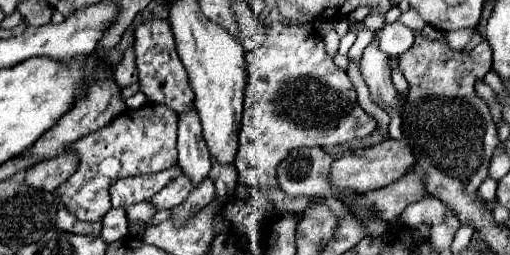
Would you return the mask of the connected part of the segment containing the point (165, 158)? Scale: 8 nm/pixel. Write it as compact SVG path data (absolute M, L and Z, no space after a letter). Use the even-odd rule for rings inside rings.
M145 104L137 110L127 110L125 114L117 116L105 128L75 140L69 150L73 150L79 158L77 170L57 188L65 206L75 214L79 220L101 220L111 210L109 186L113 184L111 178L99 174L99 164L113 156L121 160L119 178L139 176L139 174L155 174L169 170L177 164L177 114L165 104Z

